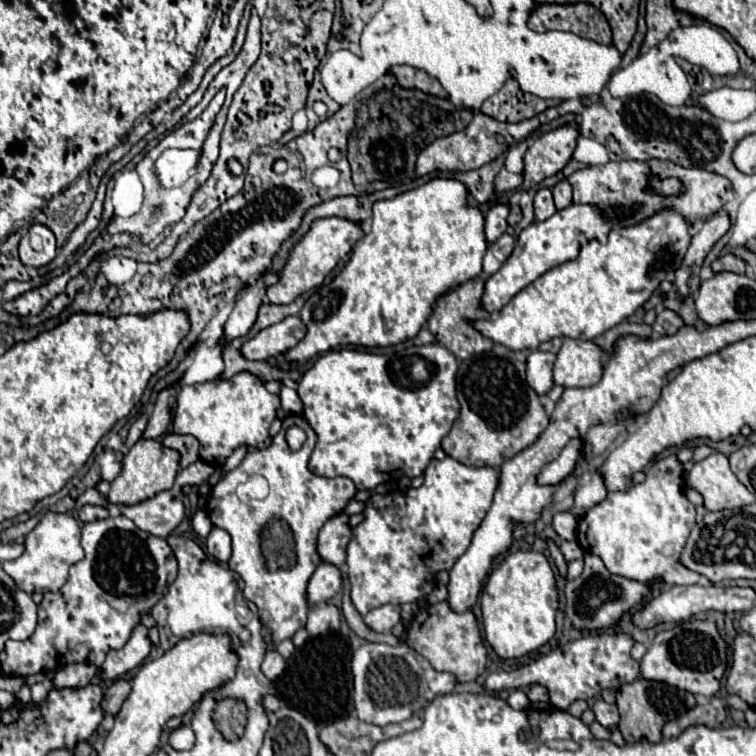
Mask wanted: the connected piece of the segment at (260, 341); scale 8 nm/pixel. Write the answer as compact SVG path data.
M287 316L283 322L277 322L275 326L267 326L257 336L249 338L241 354L247 360L267 360L271 356L283 354L291 350L301 338L303 338L303 322L299 322L299 316Z

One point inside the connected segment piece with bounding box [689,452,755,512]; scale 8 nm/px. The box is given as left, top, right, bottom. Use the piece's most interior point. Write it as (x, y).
(712, 478)

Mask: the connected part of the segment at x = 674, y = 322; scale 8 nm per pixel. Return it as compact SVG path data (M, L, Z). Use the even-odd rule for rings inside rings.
M663 310L661 314L657 314L657 320L653 324L653 332L659 336L673 336L681 326L683 326L683 320L675 312Z

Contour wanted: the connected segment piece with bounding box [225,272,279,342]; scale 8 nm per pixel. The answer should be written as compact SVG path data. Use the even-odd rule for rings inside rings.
M265 272L257 278L257 282L247 290L245 296L241 296L225 324L225 340L233 340L239 336L245 336L247 330L253 326L257 318L257 310L263 302L265 290L279 282L279 272Z

